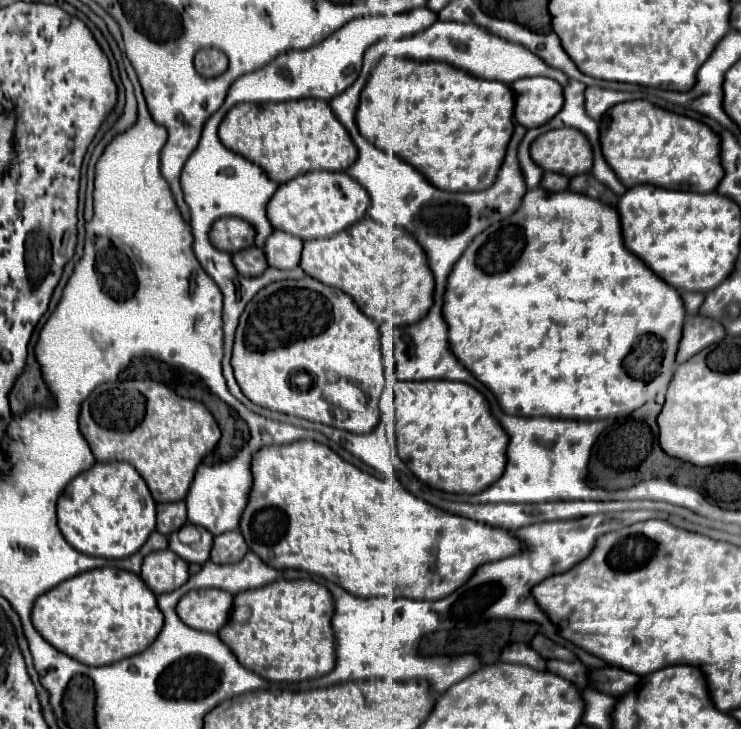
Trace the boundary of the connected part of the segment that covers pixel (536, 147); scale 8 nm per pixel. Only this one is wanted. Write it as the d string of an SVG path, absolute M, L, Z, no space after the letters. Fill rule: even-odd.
M552 129L540 135L530 147L532 159L544 169L566 177L592 169L592 149L586 135L578 129Z

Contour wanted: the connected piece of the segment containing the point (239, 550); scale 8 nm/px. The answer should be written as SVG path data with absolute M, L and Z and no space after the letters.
M228 531L214 537L210 559L214 563L236 563L248 553L248 545L240 531Z

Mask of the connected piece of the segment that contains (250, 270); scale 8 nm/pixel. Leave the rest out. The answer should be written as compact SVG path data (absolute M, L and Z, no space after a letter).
M260 247L242 249L240 253L232 255L232 261L234 261L238 273L246 275L246 277L258 277L268 267L268 263L264 263L264 251Z

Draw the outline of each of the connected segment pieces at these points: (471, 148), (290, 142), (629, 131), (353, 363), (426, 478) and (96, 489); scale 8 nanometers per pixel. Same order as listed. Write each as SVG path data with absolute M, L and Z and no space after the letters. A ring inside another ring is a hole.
M382 57L362 89L356 125L372 145L414 165L434 187L440 185L446 191L484 191L496 181L500 161L504 161L512 137L512 91L504 83L472 77L448 63Z
M324 99L238 103L224 117L218 135L230 151L260 165L276 183L286 183L300 173L318 169L346 171L358 159L358 149L346 127L334 117L334 111Z
M644 99L614 105L608 111L602 153L626 187L652 183L664 189L710 193L724 177L720 137L706 123L666 111Z
M302 277L302 279L284 279L284 281L276 281L276 283L270 283L266 285L244 309L242 317L240 317L240 325L236 329L236 337L234 337L234 351L232 351L232 367L234 367L234 377L242 389L242 393L256 405L260 407L266 407L266 409L272 409L272 411L280 411L280 413L286 413L286 415L296 415L296 417L302 417L302 419L310 419L310 421L318 421L318 423L324 423L324 425L330 425L330 427L338 427L338 429L344 429L344 431L350 431L350 433L370 433L378 421L380 421L380 395L382 395L382 389L384 389L384 363L382 363L382 345L380 345L380 325L376 321L372 321L370 317L366 317L358 305L354 303L354 299L336 289L336 287L330 287L330 285L324 285L322 281L316 281L312 277ZM298 371L306 371L310 377L312 377L312 385L308 391L298 391L298 387L294 387L290 383L290 375L298 373Z
M398 381L394 387L400 459L430 487L448 493L480 493L498 481L506 465L508 435L492 417L480 391L462 381Z
M124 461L96 463L70 481L58 499L58 527L80 553L122 559L134 555L156 529L156 501L136 467Z

